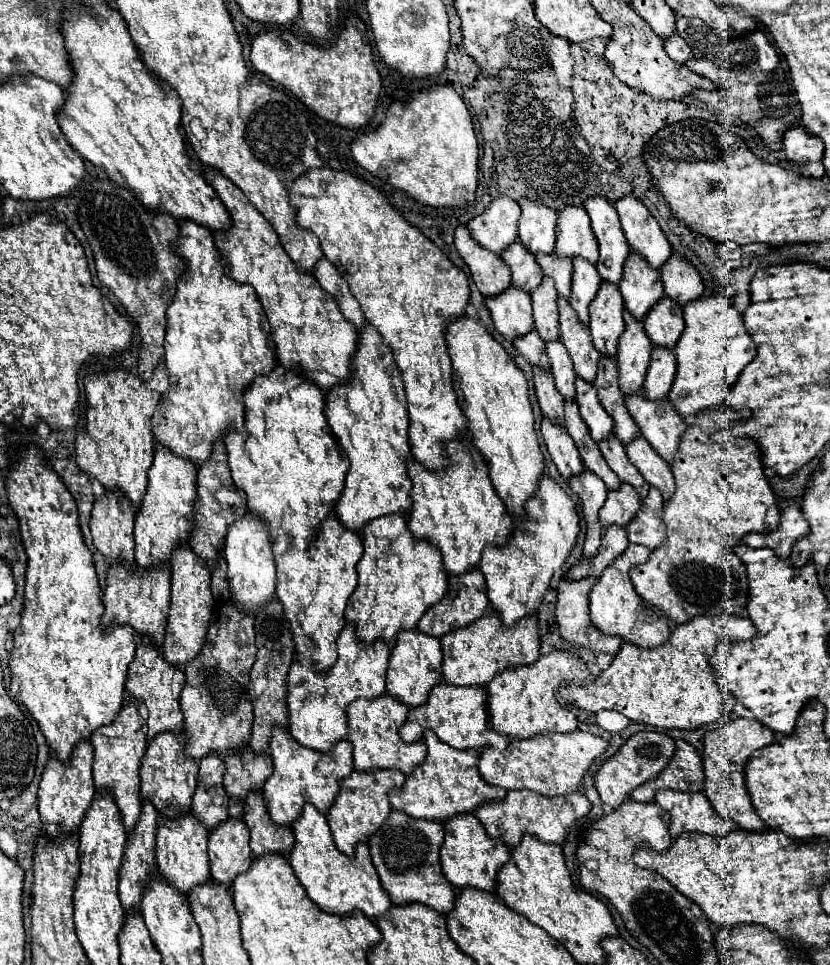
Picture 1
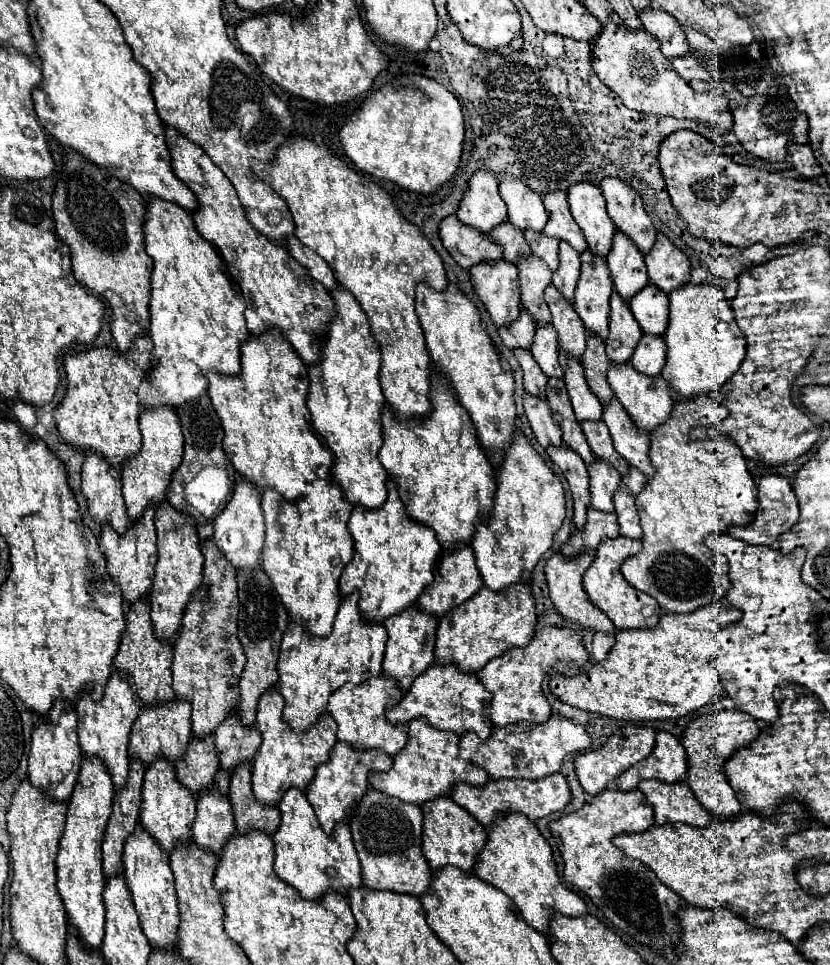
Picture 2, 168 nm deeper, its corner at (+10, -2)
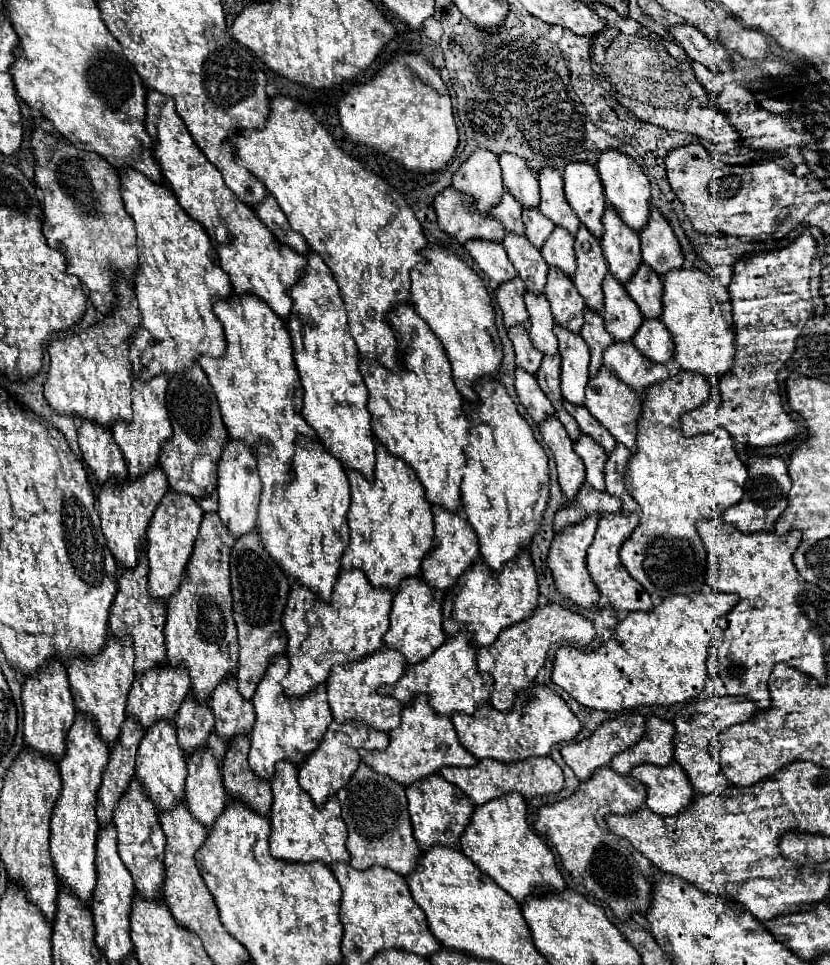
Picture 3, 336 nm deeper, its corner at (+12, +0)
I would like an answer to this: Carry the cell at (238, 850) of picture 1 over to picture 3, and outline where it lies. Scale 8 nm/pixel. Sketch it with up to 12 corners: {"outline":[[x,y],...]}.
{"outline":[[210,748],[188,758],[186,802],[206,830],[228,804]]}

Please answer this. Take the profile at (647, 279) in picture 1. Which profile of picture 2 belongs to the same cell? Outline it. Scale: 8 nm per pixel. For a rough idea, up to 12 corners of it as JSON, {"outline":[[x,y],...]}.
{"outline":[[620,230],[606,262],[626,302],[648,284],[642,252]]}

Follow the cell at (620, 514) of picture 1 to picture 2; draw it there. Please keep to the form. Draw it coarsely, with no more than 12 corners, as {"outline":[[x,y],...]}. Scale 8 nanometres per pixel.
{"outline":[[606,460],[588,464],[590,498],[596,510],[614,512],[618,470]]}

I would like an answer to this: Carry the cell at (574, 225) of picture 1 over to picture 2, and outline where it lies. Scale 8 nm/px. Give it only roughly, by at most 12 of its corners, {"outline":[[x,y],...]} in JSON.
{"outline":[[548,192],[544,234],[584,252],[584,234],[568,212],[566,192]]}

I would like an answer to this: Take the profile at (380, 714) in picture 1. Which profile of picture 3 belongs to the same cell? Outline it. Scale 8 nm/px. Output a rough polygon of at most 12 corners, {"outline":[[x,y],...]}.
{"outline":[[396,650],[334,666],[326,680],[336,722],[390,732],[400,702],[378,694],[406,662]]}

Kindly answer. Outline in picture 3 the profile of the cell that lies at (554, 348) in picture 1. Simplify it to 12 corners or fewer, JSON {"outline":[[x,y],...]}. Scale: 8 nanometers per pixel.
{"outline":[[526,292],[530,340],[544,356],[558,356],[546,296]]}

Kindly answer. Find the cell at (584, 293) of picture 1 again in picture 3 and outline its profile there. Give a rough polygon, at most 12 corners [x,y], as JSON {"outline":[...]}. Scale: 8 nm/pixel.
{"outline":[[556,228],[540,252],[568,278],[576,270],[574,238]]}

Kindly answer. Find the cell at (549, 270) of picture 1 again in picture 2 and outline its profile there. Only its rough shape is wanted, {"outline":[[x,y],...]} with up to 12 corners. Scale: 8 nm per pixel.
{"outline":[[524,232],[532,254],[550,270],[558,266],[558,240],[544,232]]}

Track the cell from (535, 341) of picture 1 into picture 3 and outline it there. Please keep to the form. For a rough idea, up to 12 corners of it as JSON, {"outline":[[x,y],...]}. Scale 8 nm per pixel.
{"outline":[[520,278],[496,288],[506,328],[528,324]]}

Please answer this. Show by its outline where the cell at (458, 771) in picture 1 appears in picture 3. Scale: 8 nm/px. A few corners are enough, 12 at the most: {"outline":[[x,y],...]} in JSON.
{"outline":[[426,698],[402,710],[390,746],[360,758],[410,786],[478,760]]}

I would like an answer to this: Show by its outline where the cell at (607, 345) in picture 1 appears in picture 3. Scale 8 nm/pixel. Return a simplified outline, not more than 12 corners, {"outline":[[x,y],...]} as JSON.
{"outline":[[580,226],[574,286],[586,308],[604,310],[608,274],[600,242]]}

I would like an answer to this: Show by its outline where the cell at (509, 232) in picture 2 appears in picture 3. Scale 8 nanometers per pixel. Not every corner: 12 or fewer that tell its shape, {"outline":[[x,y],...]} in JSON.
{"outline":[[512,198],[490,210],[490,216],[500,220],[506,232],[524,234],[522,206]]}

